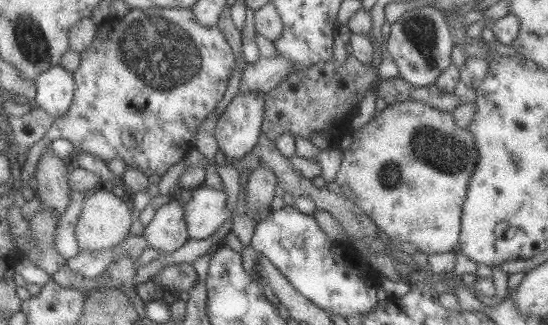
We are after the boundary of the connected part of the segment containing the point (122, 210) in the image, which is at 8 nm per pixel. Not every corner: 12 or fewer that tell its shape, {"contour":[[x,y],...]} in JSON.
{"contour":[[109,186],[83,199],[80,250],[118,246],[137,223]]}

